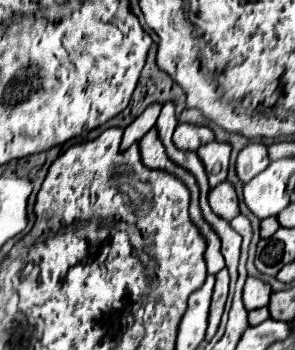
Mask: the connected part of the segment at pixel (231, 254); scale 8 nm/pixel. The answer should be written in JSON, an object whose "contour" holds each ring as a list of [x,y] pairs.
{"contour":[[[206,180],[198,182],[200,186],[200,210],[202,210],[202,216],[204,220],[214,228],[214,232],[218,234],[220,242],[222,242],[222,256],[226,260],[226,268],[230,272],[230,292],[234,292],[234,284],[236,284],[236,278],[238,278],[238,258],[240,258],[240,244],[242,244],[242,238],[240,234],[236,234],[230,224],[226,220],[218,220],[218,216],[214,216],[214,212],[210,212],[210,206],[208,206],[208,190],[210,186],[206,184]]]}

